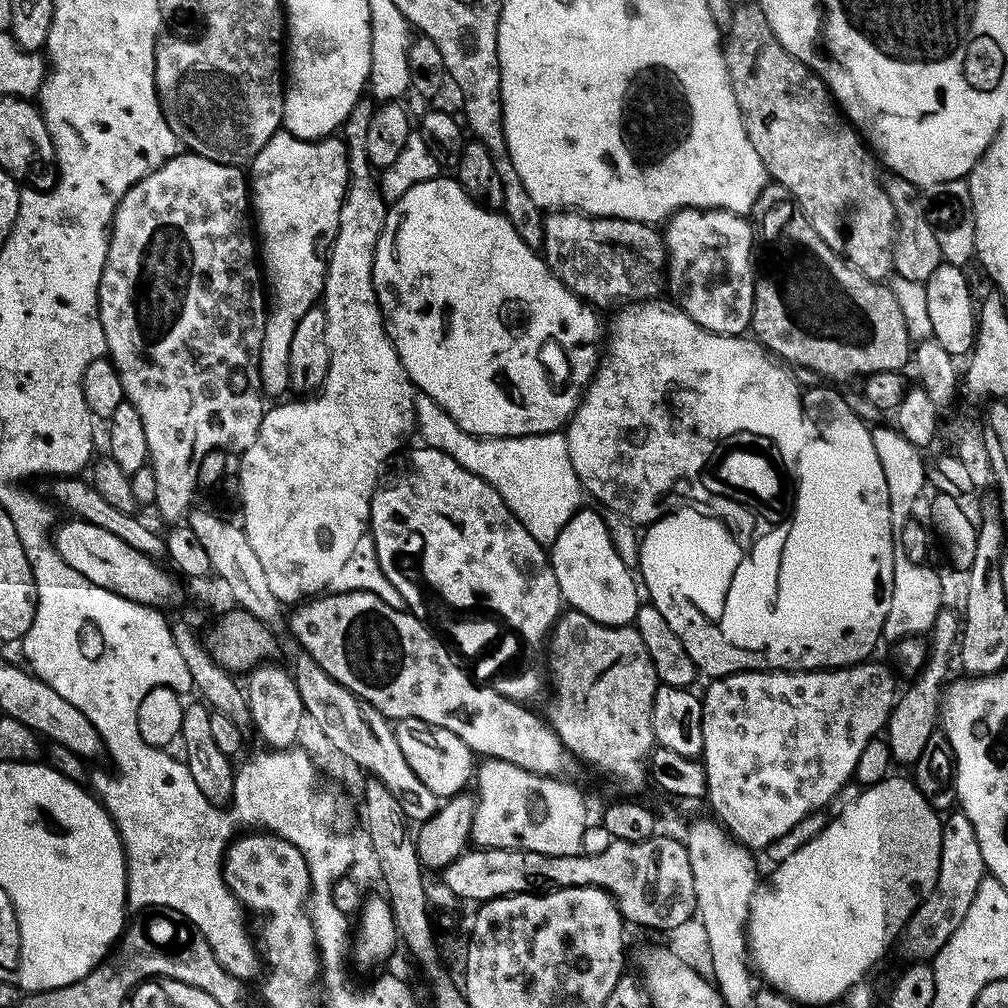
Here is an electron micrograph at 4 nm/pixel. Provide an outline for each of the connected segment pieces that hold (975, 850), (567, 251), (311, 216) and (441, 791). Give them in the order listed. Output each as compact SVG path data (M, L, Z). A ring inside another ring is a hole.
M956 810L943 819L940 830L939 870L929 892L921 899L905 924L900 940L902 948L914 962L924 962L936 956L938 949L945 945L963 922L970 903L977 894L978 886L985 879L986 869L981 846L974 832L973 824Z
M552 210L543 217L544 221L544 247L542 249L542 255L544 261L548 264L548 269L553 272L565 286L573 292L581 300L593 305L601 306L600 304L610 304L614 300L620 300L619 302L639 302L646 300L657 295L656 292L661 291L662 277L666 272L666 257L664 254L664 242L661 233L657 231L653 225L639 224L633 220L623 220L622 218L614 218L613 216L590 216L587 212L581 212L579 210Z
M287 130L275 132L266 146L250 161L250 208L254 213L254 228L258 233L258 260L266 281L266 319L262 342L258 349L260 387L265 397L283 397L290 385L290 338L294 326L306 310L317 307L324 294L328 249L340 225L340 207L348 189L348 149L340 138L300 140Z
M418 718L395 721L394 727L398 746L402 746L402 754L406 762L410 762L410 770L414 770L423 784L434 790L434 794L447 798L463 793L467 784L469 787L474 776L474 754L466 746L466 742L458 738L458 734L450 734L450 730L427 724Z

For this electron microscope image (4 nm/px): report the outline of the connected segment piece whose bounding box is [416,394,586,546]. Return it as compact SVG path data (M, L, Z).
M423 394L417 395L416 398L416 424L418 432L424 435L423 443L430 448L437 448L446 454L450 454L450 458L454 458L466 470L470 470L478 478L482 478L488 485L493 488L497 494L504 499L506 506L514 514L514 518L518 518L518 522L522 522L522 526L526 526L526 530L530 530L530 534L538 543L551 546L556 541L562 526L572 517L582 504L580 499L585 499L586 493L580 486L578 474L574 474L574 466L570 462L570 454L568 453L568 438L563 431L547 432L546 434L538 434L537 436L474 436L471 432L463 432L459 426L450 418L450 414L443 412L440 407L430 397Z

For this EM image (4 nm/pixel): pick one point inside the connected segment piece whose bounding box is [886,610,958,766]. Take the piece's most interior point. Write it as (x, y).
(915, 712)

